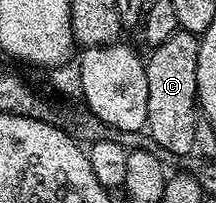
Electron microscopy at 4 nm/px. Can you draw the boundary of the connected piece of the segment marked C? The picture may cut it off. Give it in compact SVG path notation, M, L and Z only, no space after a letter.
M179 29L176 33L172 33L172 37L168 37L168 41L153 48L149 52L150 56L147 54L144 59L148 81L148 115L145 130L150 131L151 137L154 138L153 146L163 147L158 149L165 152L167 156L168 154L189 156L195 150L194 130L199 118L196 114L198 41L199 36Z

